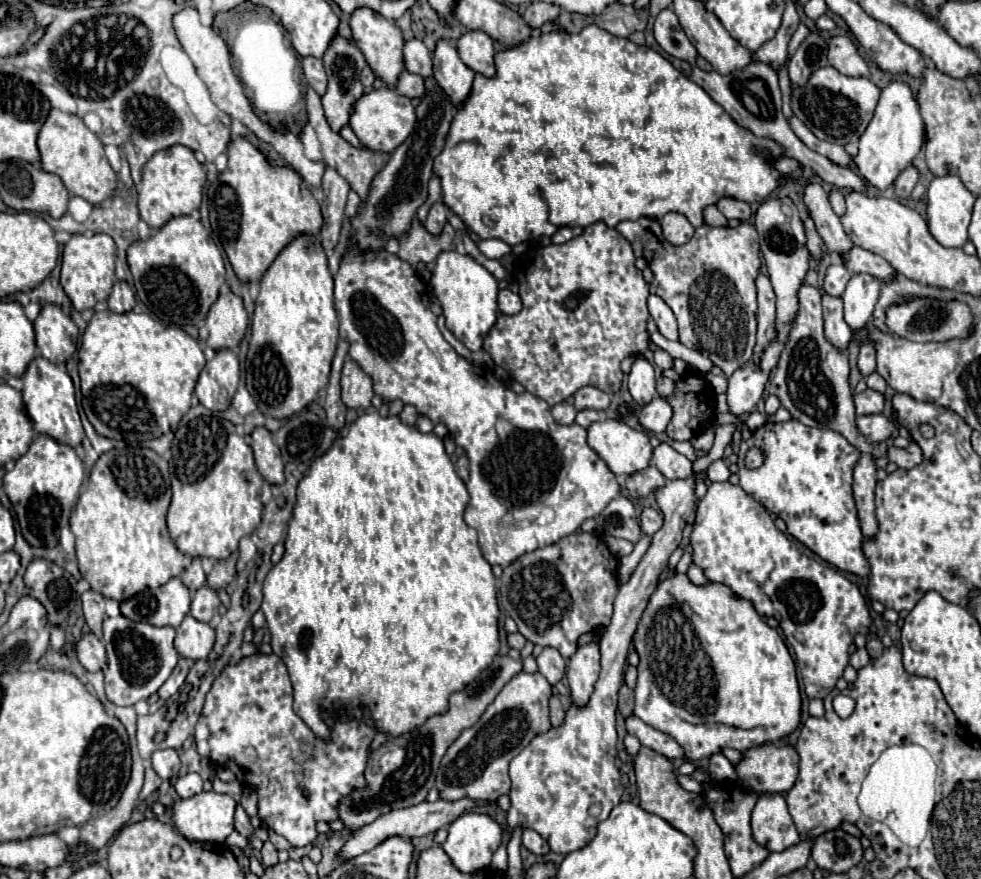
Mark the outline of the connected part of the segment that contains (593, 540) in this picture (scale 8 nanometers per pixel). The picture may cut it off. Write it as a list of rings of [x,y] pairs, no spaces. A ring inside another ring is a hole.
[[[586,532],[570,534],[560,538],[556,544],[526,552],[506,566],[500,578],[500,602],[508,616],[516,620],[518,632],[526,640],[540,646],[552,646],[564,658],[570,658],[578,648],[576,642],[580,634],[608,626],[608,620],[612,618],[612,600],[616,598],[616,588],[620,588],[616,580],[616,566],[618,562],[614,554],[600,542],[598,536]],[[562,592],[568,594],[570,604],[562,616],[554,616],[552,600],[560,602],[556,596]]]

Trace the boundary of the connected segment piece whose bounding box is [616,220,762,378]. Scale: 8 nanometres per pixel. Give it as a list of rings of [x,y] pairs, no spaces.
[[[644,220],[620,222],[616,230],[630,240],[636,256],[646,258],[652,268],[654,280],[650,284],[650,292],[660,296],[676,314],[680,342],[686,348],[698,350],[702,356],[712,360],[714,366],[722,368],[724,376],[730,378],[738,368],[744,368],[752,358],[752,348],[756,344],[756,278],[760,274],[760,248],[758,248],[758,232],[750,222],[740,222],[736,228],[714,228],[700,226],[696,234],[682,246],[672,246],[666,240],[660,240],[654,232],[642,226]]]

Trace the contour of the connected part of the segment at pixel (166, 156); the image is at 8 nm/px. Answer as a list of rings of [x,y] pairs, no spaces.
[[[176,144],[164,152],[156,152],[156,156],[148,160],[142,172],[142,184],[138,192],[140,218],[150,228],[160,228],[170,218],[192,214],[194,210],[200,208],[204,184],[206,184],[206,168],[194,158],[194,152],[190,148]]]

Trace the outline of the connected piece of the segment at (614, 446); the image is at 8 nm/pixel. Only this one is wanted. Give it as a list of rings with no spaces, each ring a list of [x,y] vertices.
[[[598,420],[588,426],[588,444],[594,448],[602,460],[608,464],[608,468],[614,474],[624,474],[630,476],[632,472],[638,472],[650,464],[652,458],[652,446],[648,436],[642,430],[634,430],[628,424],[620,420]]]

